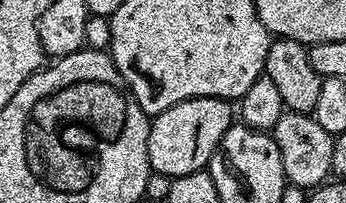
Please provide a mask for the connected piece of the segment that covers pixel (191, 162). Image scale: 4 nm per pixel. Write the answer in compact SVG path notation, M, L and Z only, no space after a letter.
M209 96L190 98L186 102L178 102L178 106L170 106L170 110L162 110L162 114L151 117L148 126L150 130L148 157L152 171L171 177L205 171L212 160L214 150L222 142L222 134L226 134L226 130L233 122L233 105L227 100L219 100Z

